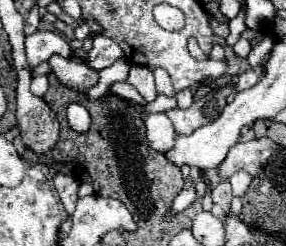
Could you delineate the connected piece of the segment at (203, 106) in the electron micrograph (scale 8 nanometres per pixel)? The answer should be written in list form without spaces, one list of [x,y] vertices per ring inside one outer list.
[[[209,91],[207,95],[199,97],[189,109],[167,111],[167,117],[173,121],[177,135],[191,135],[197,127],[215,121],[221,115],[225,103],[227,101],[221,91]]]

